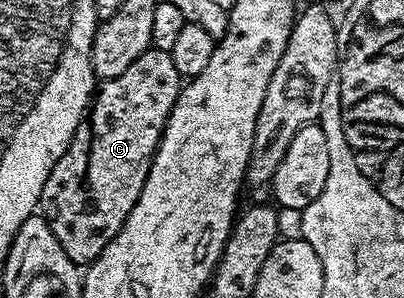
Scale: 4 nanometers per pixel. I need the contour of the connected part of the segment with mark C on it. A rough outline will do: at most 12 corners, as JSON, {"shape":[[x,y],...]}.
{"shape":[[151,48],[97,87],[40,199],[77,267],[138,202],[183,85]]}

